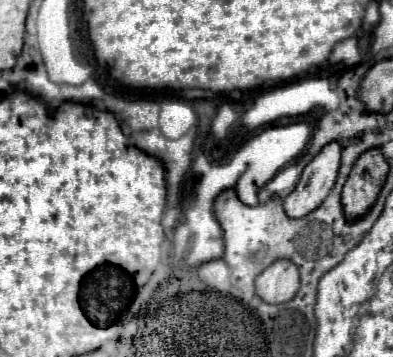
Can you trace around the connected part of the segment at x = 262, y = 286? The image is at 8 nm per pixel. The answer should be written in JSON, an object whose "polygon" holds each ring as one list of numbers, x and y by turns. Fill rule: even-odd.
{"polygon":[[276,260,272,262,258,278,256,278,256,294,268,304,282,304,300,288,298,268,292,260]]}

